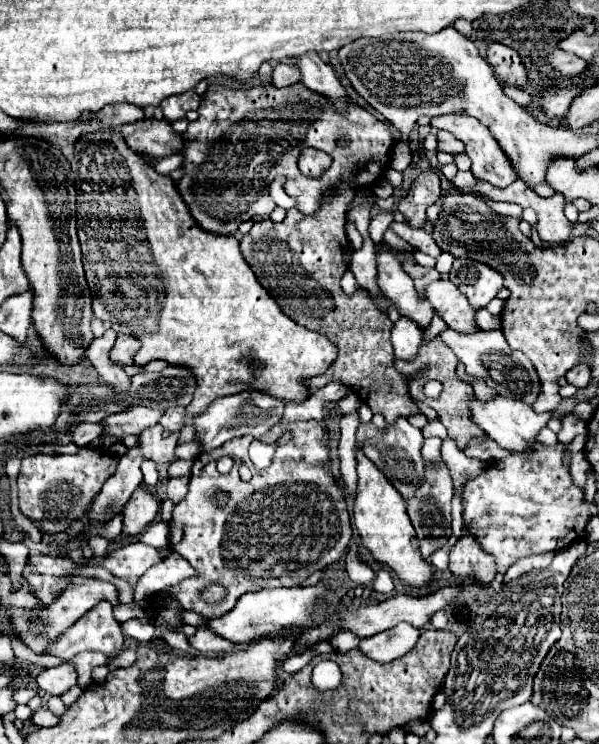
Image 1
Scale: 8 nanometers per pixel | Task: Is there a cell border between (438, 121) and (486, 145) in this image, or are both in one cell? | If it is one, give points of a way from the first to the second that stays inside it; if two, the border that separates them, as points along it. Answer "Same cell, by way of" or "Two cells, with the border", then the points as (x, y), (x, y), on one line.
Same cell, by way of (465, 129), (487, 141)

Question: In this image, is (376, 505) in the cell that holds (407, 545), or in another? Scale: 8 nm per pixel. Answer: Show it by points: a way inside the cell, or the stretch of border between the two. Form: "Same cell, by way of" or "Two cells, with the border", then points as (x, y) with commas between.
Same cell, by way of (394, 542), (373, 518)

